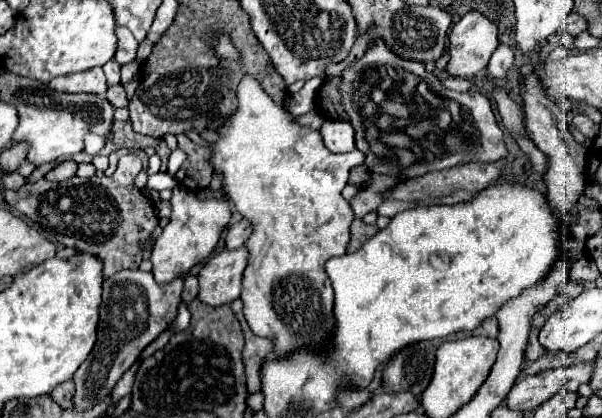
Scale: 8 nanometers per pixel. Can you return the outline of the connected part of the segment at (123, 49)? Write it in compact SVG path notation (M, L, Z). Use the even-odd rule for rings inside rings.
M117 26L115 28L115 36L117 36L117 52L115 52L115 62L119 64L129 64L135 60L137 54L137 46L139 42L135 42L133 34L125 28L125 26Z

